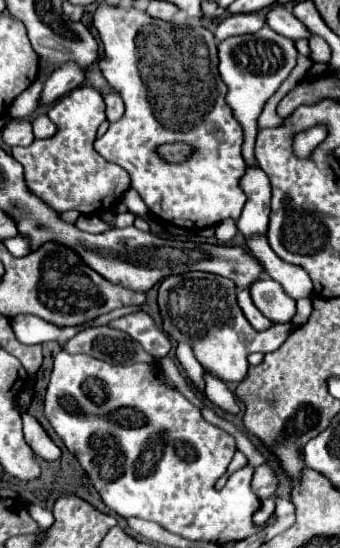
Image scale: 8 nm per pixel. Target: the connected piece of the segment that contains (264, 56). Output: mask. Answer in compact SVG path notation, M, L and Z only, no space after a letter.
M264 26L254 36L234 36L220 42L218 58L220 58L220 64L218 64L220 76L228 86L228 104L232 106L236 120L240 120L240 124L244 126L244 138L246 138L244 160L246 164L258 166L254 156L254 140L258 134L256 118L260 116L260 110L266 104L266 100L278 90L278 86L286 80L290 70L296 66L298 50L294 46L294 40L284 38L276 34L272 28Z

